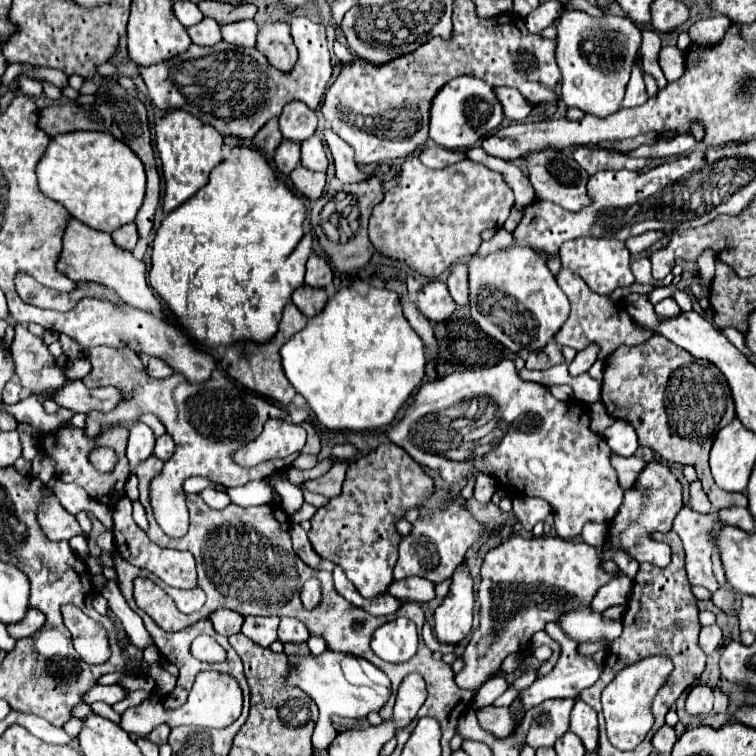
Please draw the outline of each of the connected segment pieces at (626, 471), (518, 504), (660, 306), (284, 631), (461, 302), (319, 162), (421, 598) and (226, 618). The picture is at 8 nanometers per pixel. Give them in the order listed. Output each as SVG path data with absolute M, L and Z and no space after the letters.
M614 456L612 458L614 468L618 470L618 482L622 490L630 490L634 488L634 484L638 482L638 476L644 472L646 462L640 458L622 458L622 456Z
M516 496L514 500L514 514L518 516L520 524L524 526L524 530L532 530L532 526L536 522L542 522L548 514L550 514L550 506L544 504L538 498L528 498L528 496Z
M666 298L666 300L658 302L654 308L656 308L658 316L668 316L668 318L670 318L670 316L676 316L676 312L680 310L678 304L676 304L672 298Z
M288 616L280 620L280 626L278 626L278 640L280 642L296 642L296 644L300 644L300 642L306 642L308 638L310 638L310 634L308 634L306 626L300 620L288 618Z
M464 262L456 264L452 268L452 274L448 278L448 290L450 290L450 296L454 298L454 302L458 306L468 306L468 284L466 284L466 266L464 266Z
M316 134L302 142L302 164L314 172L326 172L328 166L326 148Z
M410 576L404 580L394 580L388 586L388 592L404 602L430 602L434 598L434 584L430 584L426 578L418 578L418 576Z
M216 610L214 616L210 616L210 622L214 626L214 630L222 636L232 636L240 632L244 616L240 616L234 610Z

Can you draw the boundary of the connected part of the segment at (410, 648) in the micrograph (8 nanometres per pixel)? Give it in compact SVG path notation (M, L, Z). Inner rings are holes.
M396 617L380 626L372 636L372 650L378 658L402 664L408 662L418 648L416 625L405 617Z

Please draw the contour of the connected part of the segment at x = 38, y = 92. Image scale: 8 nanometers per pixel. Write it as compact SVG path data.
M24 76L18 78L20 80L20 90L26 94L26 96L32 96L32 98L38 98L42 96L42 84L38 80L26 80Z

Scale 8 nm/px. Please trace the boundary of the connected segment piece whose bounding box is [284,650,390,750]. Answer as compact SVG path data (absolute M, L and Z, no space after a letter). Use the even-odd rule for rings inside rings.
M326 650L320 656L288 654L288 662L290 668L284 676L284 682L294 688L298 682L298 688L306 692L318 706L319 718L312 735L312 745L319 750L328 748L337 736L332 733L332 716L366 718L368 712L378 712L390 698L388 676L364 658L356 658L346 652Z

